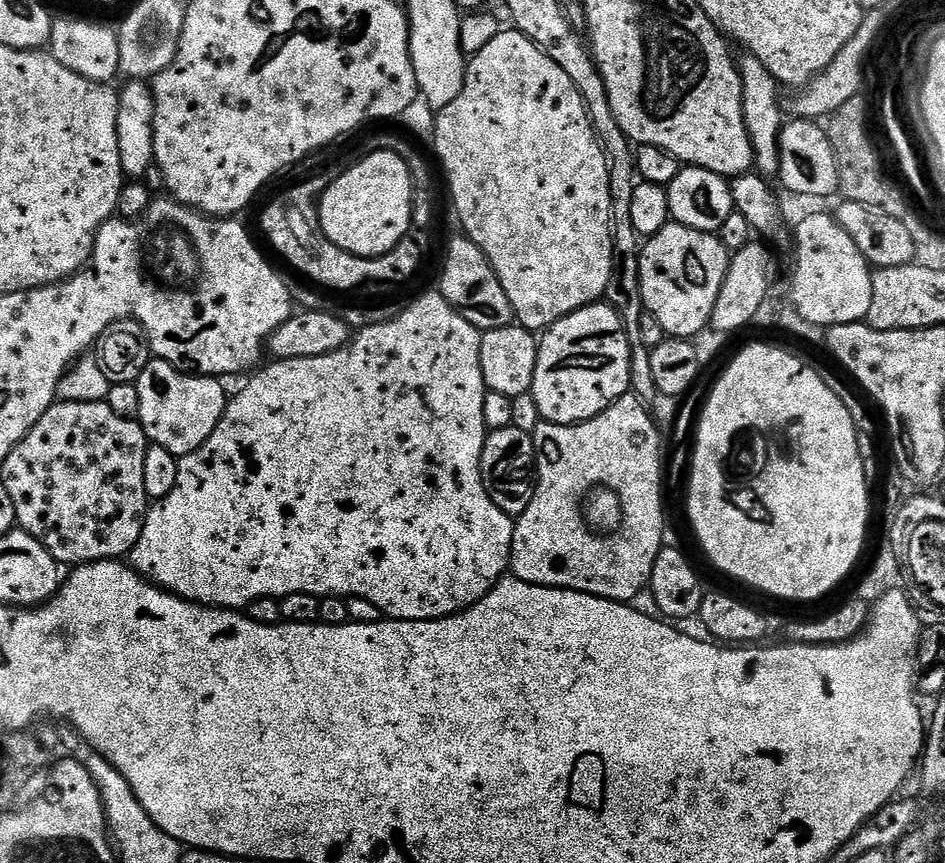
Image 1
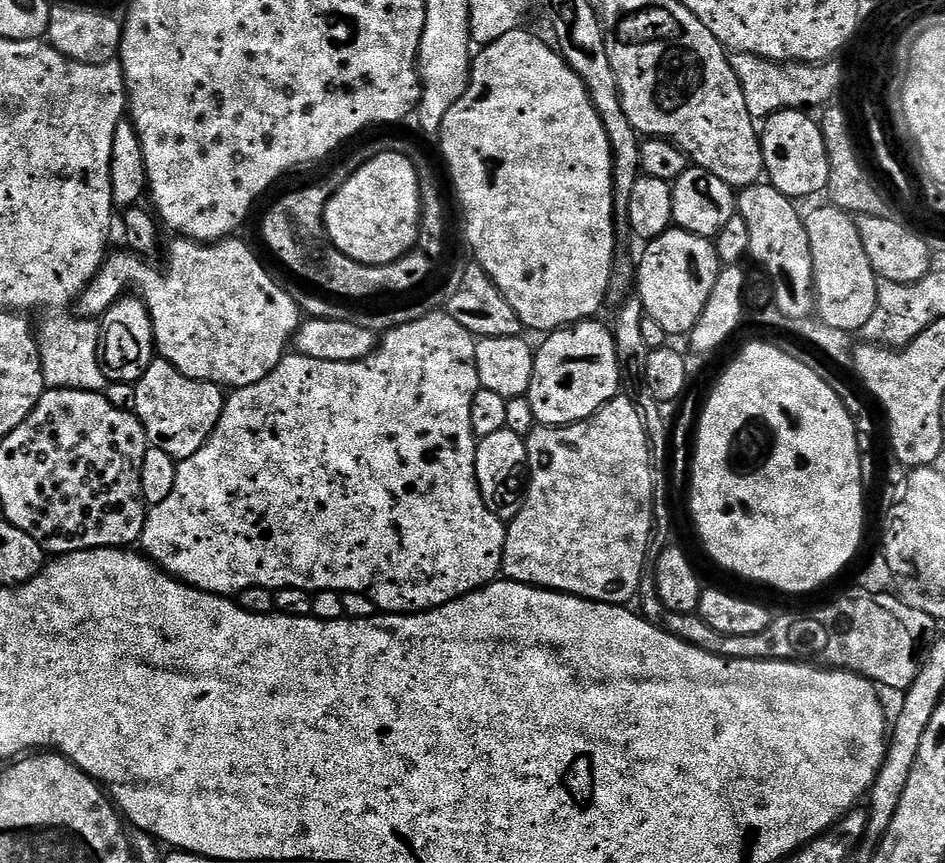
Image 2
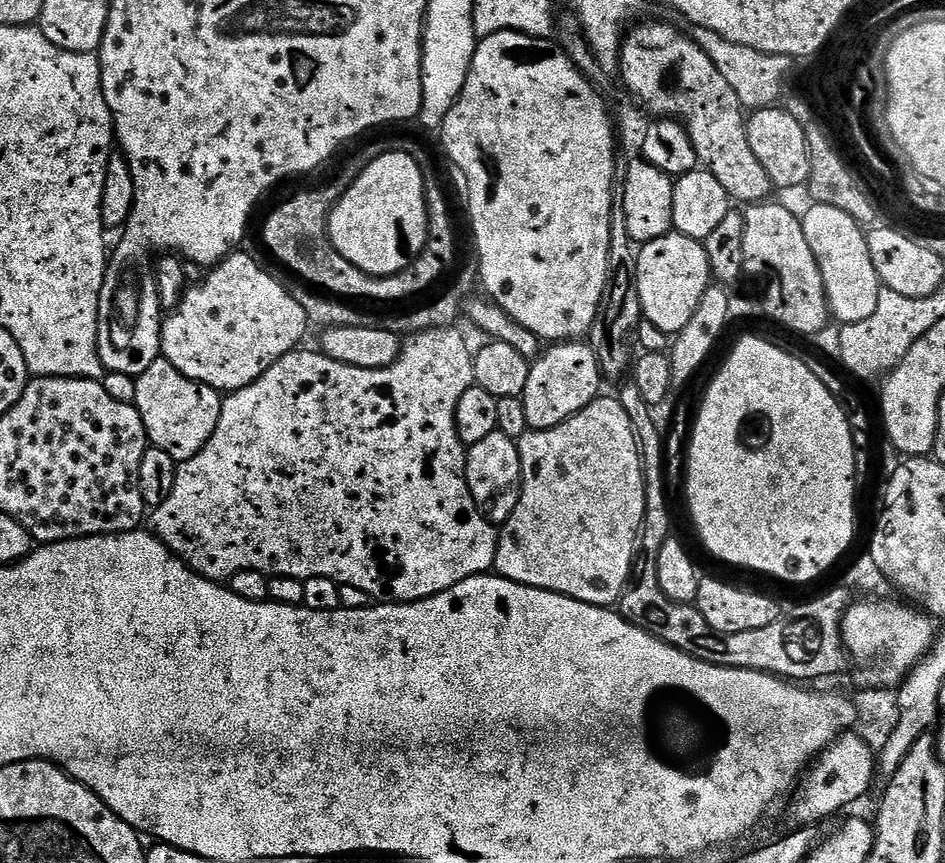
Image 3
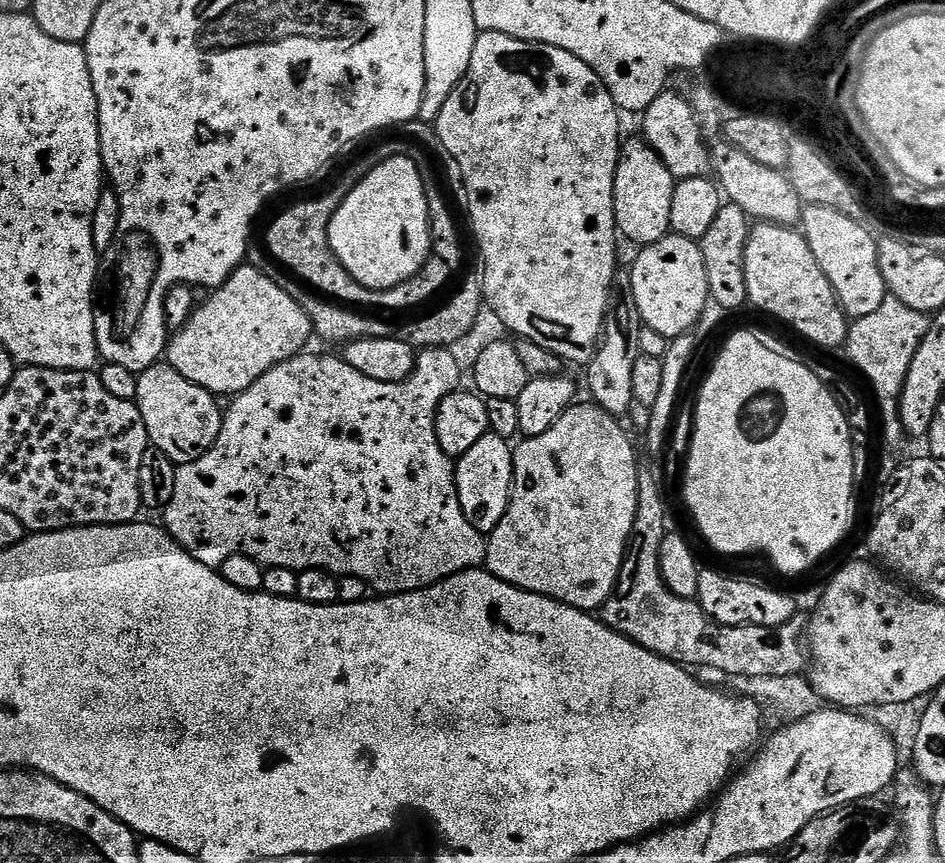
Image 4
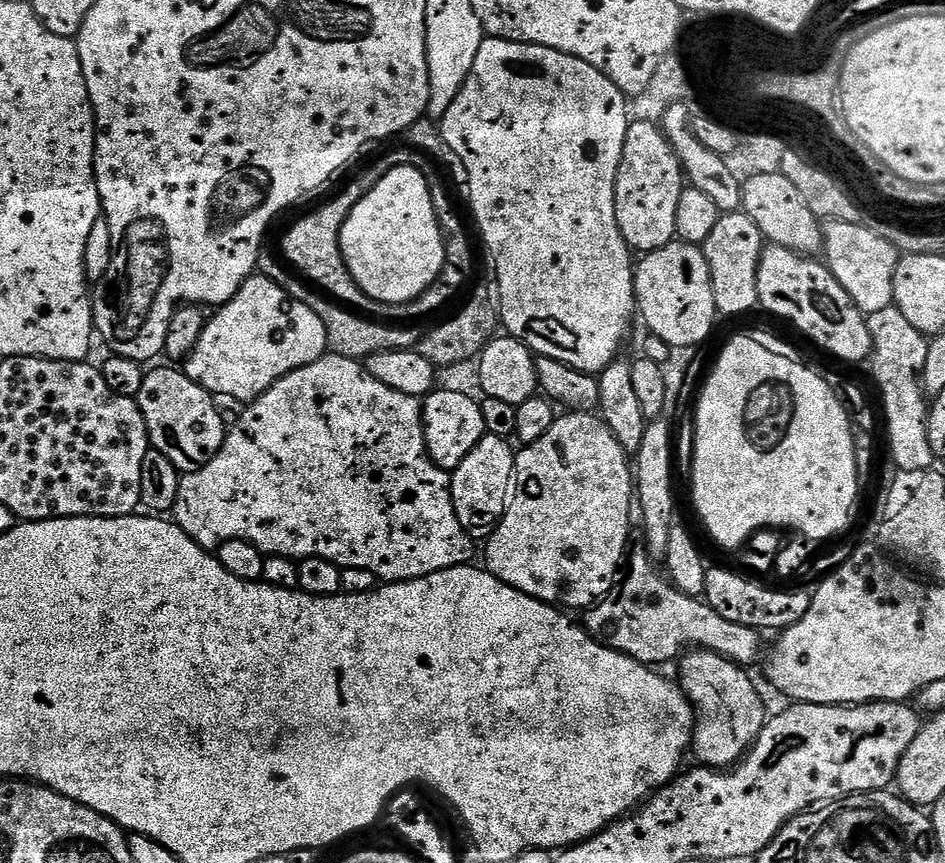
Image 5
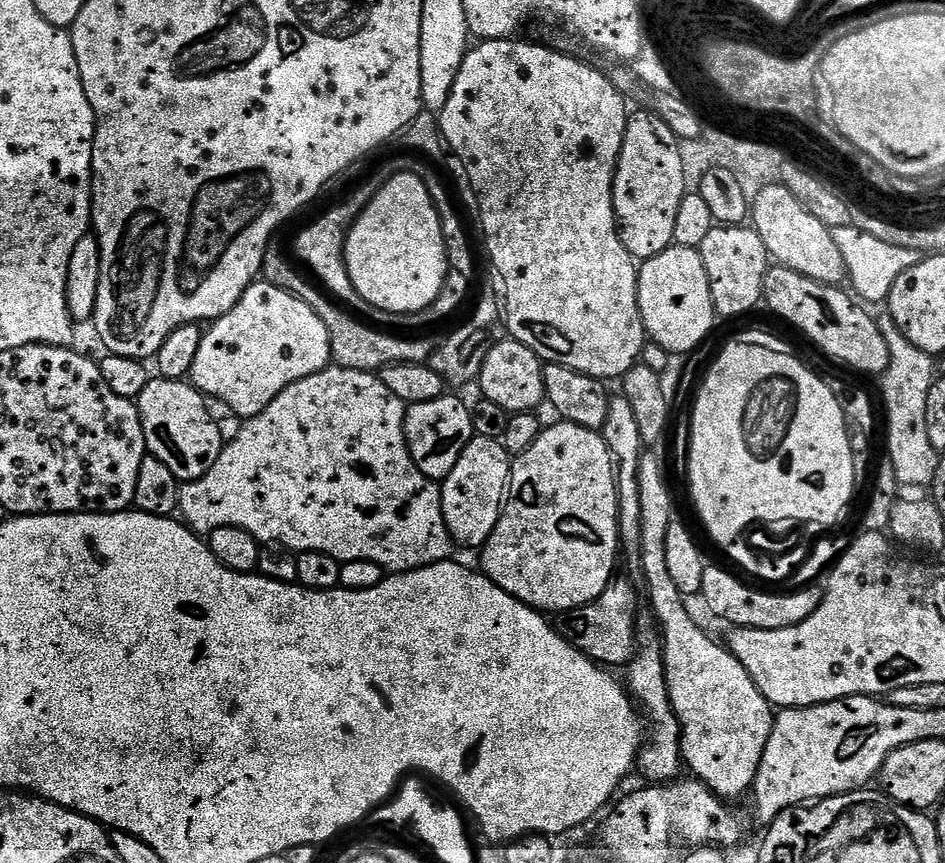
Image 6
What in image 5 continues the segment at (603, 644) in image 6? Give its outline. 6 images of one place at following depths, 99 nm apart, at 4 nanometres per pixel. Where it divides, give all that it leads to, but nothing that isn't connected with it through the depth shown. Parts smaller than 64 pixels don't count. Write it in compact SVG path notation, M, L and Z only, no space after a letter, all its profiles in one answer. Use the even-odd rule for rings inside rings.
M636 568L633 572L626 572L612 585L603 600L583 613L583 627L598 643L649 666L668 664L685 650L695 648L716 652L741 666L749 666L756 659L761 659L761 633L757 629L738 626L738 622L722 618L722 614L715 612L703 599L678 591L652 568Z

